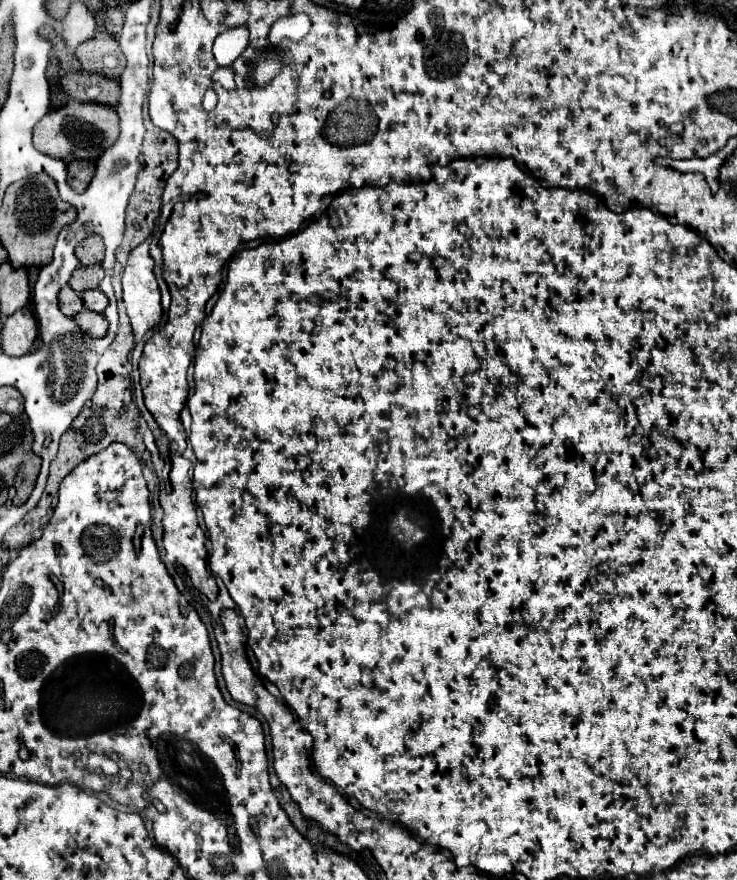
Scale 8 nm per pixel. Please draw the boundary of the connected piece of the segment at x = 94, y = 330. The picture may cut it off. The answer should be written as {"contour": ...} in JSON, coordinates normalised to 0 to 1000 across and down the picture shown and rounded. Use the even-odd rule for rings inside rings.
{"contour":[[[111,352],[111,355],[106,355],[103,359],[100,359],[100,364],[103,364],[103,368],[114,375],[114,377],[119,377],[122,382],[128,382],[128,384],[138,384],[138,382],[144,382],[144,377],[147,377],[147,364],[138,359],[138,357],[133,357],[133,355],[125,355],[125,352]]]}

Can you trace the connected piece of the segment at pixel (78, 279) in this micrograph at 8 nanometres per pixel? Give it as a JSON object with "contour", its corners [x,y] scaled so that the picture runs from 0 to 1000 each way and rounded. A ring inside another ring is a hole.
{"contour":[[[106,302],[95,316],[95,325],[103,330],[103,332],[114,332],[114,330],[122,330],[122,327],[133,327],[133,320],[138,318],[141,314],[141,307],[136,302]]]}

